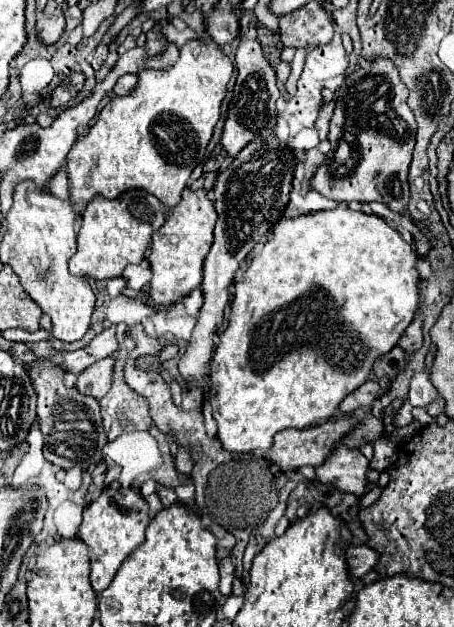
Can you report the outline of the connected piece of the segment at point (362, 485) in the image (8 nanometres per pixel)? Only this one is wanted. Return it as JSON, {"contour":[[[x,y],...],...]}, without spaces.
{"contour":[[[336,448],[330,458],[316,468],[316,476],[322,484],[332,484],[340,492],[364,496],[368,494],[368,460],[360,450]]]}

